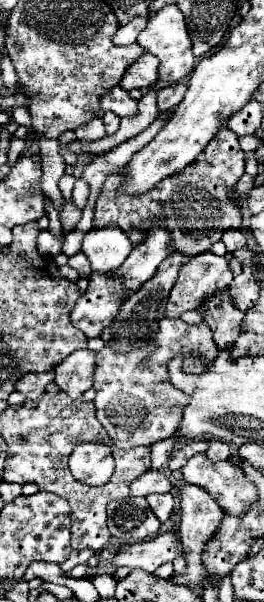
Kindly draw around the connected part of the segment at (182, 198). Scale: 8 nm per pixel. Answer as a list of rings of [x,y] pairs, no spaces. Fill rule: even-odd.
[[[223,127],[209,141],[207,149],[203,149],[203,153],[199,153],[199,157],[187,165],[187,169],[175,173],[175,177],[163,179],[159,185],[155,185],[155,189],[147,193],[119,193],[123,173],[117,171],[109,175],[95,203],[93,227],[103,229],[115,225],[129,233],[129,239],[135,247],[141,243],[143,231],[147,233],[153,227],[153,221],[157,221],[157,225],[165,227],[171,233],[173,251],[189,257],[205,253],[215,241],[221,241],[225,231],[241,229],[241,207],[235,201],[235,185],[243,173],[245,151],[239,147],[237,135],[231,129]]]

